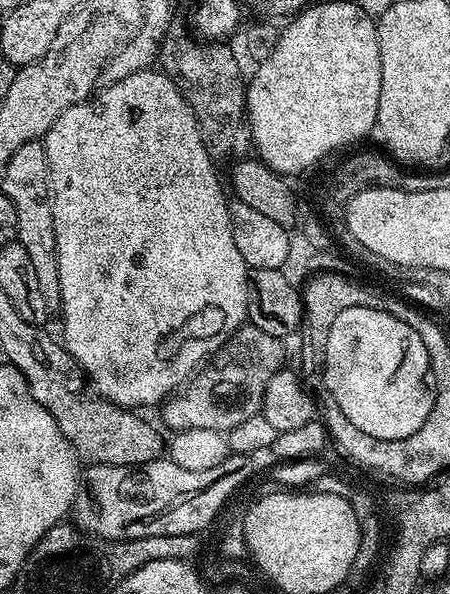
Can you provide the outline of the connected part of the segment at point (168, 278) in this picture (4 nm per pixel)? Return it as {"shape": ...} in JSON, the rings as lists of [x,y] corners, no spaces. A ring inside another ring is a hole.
{"shape":[[[148,68],[138,70],[129,76],[125,76],[119,82],[114,82],[112,86],[105,90],[98,91],[94,96],[87,99],[86,102],[79,102],[75,106],[70,106],[66,112],[53,124],[53,128],[45,135],[45,145],[47,148],[47,185],[49,187],[49,197],[51,199],[51,215],[53,216],[53,232],[57,240],[57,272],[59,273],[59,306],[63,310],[63,334],[61,333],[61,341],[67,350],[73,356],[73,360],[82,369],[83,373],[95,393],[101,395],[102,398],[108,398],[113,404],[125,406],[128,408],[143,408],[139,406],[155,406],[167,401],[172,397],[210,359],[212,354],[221,349],[228,342],[236,330],[248,321],[247,316],[247,291],[249,289],[249,268],[245,264],[245,260],[241,260],[241,252],[237,252],[237,244],[233,244],[233,228],[229,220],[229,198],[225,193],[225,186],[219,183],[219,174],[215,171],[216,163],[209,156],[209,152],[205,148],[205,144],[201,140],[201,132],[199,125],[195,119],[193,108],[189,108],[189,104],[185,100],[185,96],[181,96],[181,92],[177,88],[177,84],[173,84],[173,80],[162,69]]]}

